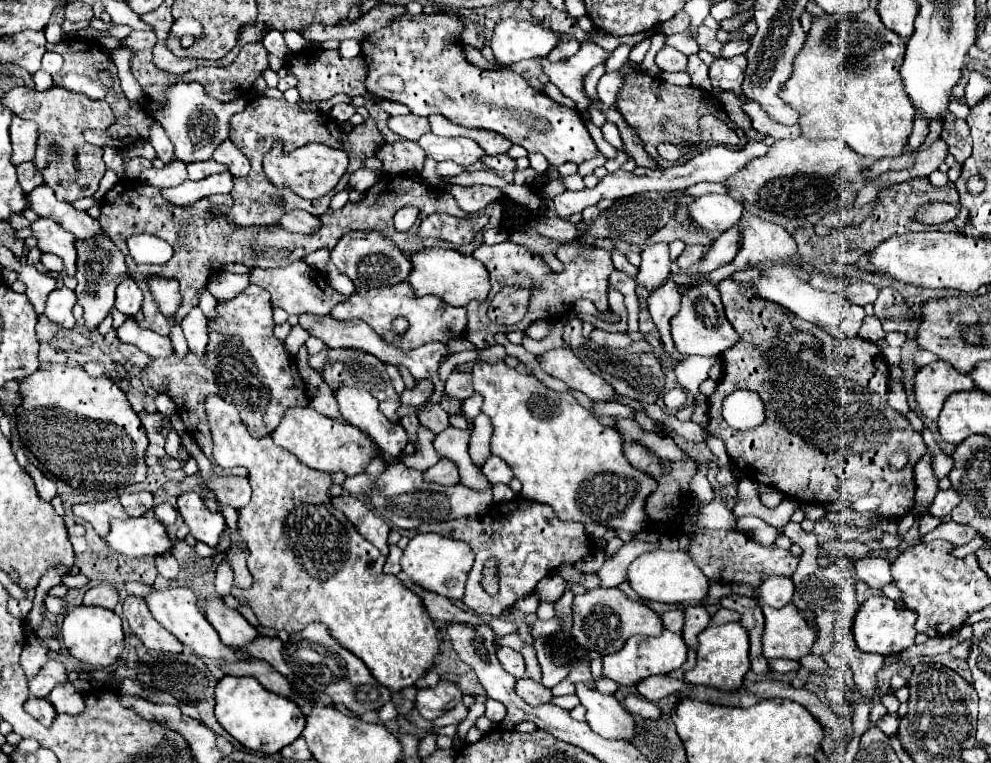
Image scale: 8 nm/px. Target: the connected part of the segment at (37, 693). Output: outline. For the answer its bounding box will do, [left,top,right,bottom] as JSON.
[29,659,65,697]

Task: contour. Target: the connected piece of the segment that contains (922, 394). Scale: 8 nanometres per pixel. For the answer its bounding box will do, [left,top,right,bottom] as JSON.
[913,361,975,421]

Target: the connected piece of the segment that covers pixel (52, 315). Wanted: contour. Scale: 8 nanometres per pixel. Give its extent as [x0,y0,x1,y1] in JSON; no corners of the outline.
[45,286,77,329]

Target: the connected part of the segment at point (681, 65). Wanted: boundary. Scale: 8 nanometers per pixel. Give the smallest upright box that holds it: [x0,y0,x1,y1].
[655,45,687,71]

